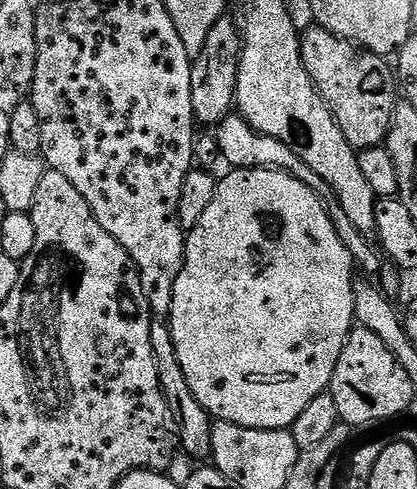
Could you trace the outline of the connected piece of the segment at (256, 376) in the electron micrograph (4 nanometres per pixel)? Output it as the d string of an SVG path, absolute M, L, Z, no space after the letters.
M240 167L228 172L223 180L220 178L216 182L213 199L197 221L196 227L188 230L185 235L183 268L177 277L177 285L173 285L173 305L169 316L172 341L193 397L212 420L249 429L290 429L293 421L297 421L297 416L305 410L305 405L330 388L333 369L337 369L341 349L345 349L345 341L351 336L355 323L353 289L357 268L349 249L345 249L341 237L337 237L337 229L333 229L333 221L329 221L329 213L321 197L317 197L317 193L313 193L305 181L293 177L287 171L277 171L274 167Z

